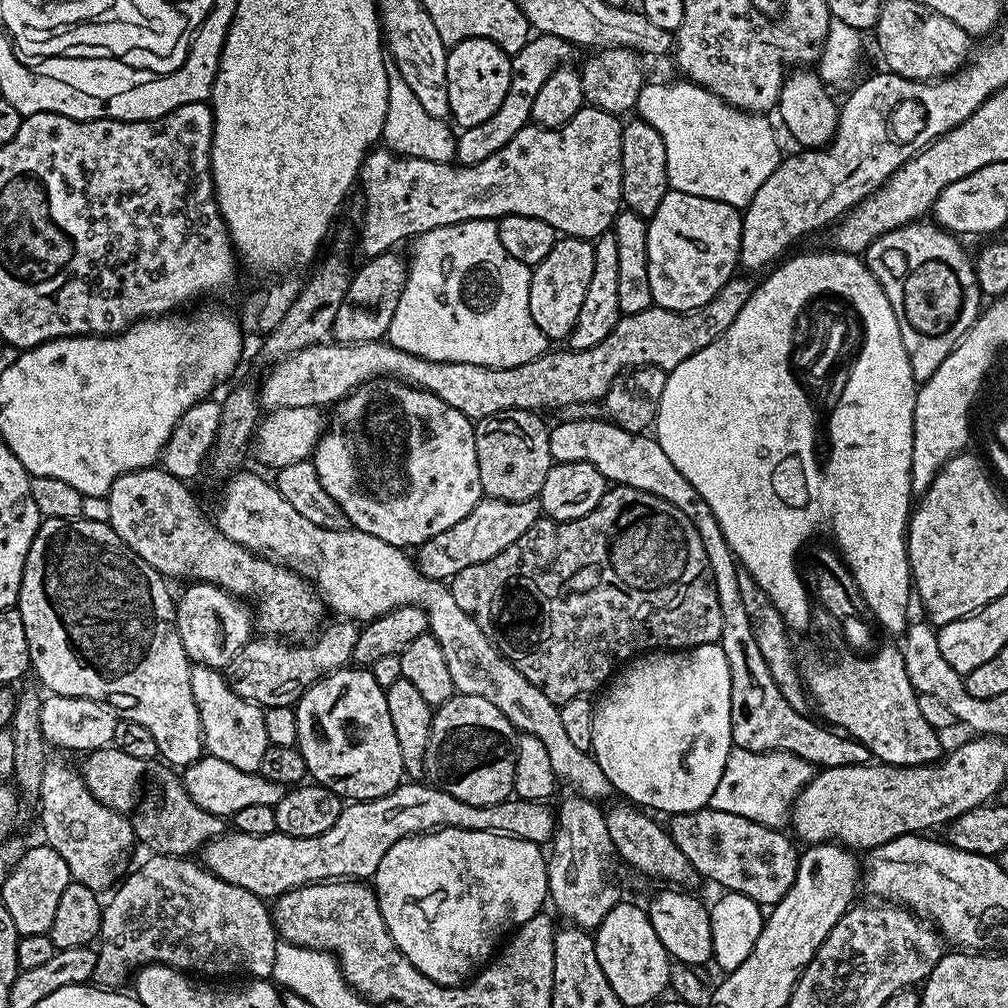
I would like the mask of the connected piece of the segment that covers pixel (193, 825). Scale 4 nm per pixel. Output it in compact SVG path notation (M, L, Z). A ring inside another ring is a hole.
M111 746L87 753L83 760L84 765L79 765L78 771L86 782L90 794L94 794L98 802L110 806L115 812L127 818L137 841L141 845L144 843L149 848L147 850L149 853L188 858L194 854L191 852L199 853L205 844L224 835L225 817L210 814L210 810L202 810L202 806L198 806L198 802L194 802L194 798L190 798L190 794L184 789L183 779L167 763L159 759L134 758L131 754L122 754L122 750Z

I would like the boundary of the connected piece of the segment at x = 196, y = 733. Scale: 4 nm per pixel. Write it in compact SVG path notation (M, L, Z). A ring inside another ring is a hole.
M66 518L41 519L40 528L34 534L34 542L30 546L30 554L26 558L26 566L22 574L22 586L18 607L22 614L22 622L26 625L26 642L30 642L31 671L48 687L47 691L54 696L73 696L96 700L122 714L123 719L138 722L138 726L146 726L154 742L158 742L159 759L183 770L195 760L199 760L204 752L204 735L202 722L198 718L198 706L194 706L194 694L190 690L190 670L192 664L186 650L182 646L182 638L178 638L176 629L176 600L168 593L169 581L160 575L154 566L150 566L118 534L109 523L94 522L93 520L67 520Z

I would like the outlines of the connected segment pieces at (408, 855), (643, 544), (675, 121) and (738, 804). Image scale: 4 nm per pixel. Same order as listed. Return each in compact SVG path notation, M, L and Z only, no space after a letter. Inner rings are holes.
M438 828L419 836L407 836L394 842L394 846L390 846L390 850L386 850L382 862L378 862L378 870L374 877L374 891L380 903L382 918L386 922L386 930L390 930L390 938L394 938L398 950L402 950L402 954L406 954L406 958L410 958L410 962L414 962L414 966L418 966L418 970L422 970L422 974L426 974L426 978L445 986L451 986L467 981L473 975L474 969L483 965L497 951L498 945L509 933L525 924L530 918L541 915L543 908L540 907L549 899L548 862L545 849L541 845L517 836L503 836L486 830Z
M625 484L609 487L598 506L585 517L560 523L547 518L536 520L534 526L530 526L530 530L526 530L526 534L522 534L518 542L510 542L510 546L506 546L502 554L494 554L494 558L478 562L478 566L466 566L466 570L453 576L450 587L454 602L458 602L462 610L466 610L478 630L482 630L489 642L557 706L570 702L570 698L588 696L595 688L603 689L621 665L641 654L653 650L683 650L703 644L719 644L722 638L722 606L718 606L718 590L714 586L710 562L706 558L705 548L702 547L702 538L698 530L694 530L694 522L690 522L690 518L686 518L686 514L682 514L678 506L646 490L638 490Z
M645 83L644 89L638 94L635 106L639 119L658 130L665 143L669 189L682 194L694 194L698 198L726 202L737 210L743 210L752 201L754 194L758 194L758 186L762 186L762 182L766 182L766 178L774 174L782 159L780 144L776 141L776 132L768 121L769 117L764 114L741 112L739 108L733 108L701 84L683 83Z
M733 747L726 758L726 770L714 794L710 794L708 807L765 824L774 829L783 829L796 803L798 794L814 775L814 766L789 752L755 752Z

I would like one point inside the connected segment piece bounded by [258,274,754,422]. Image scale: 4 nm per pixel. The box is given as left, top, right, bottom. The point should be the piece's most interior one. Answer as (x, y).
(325, 373)

